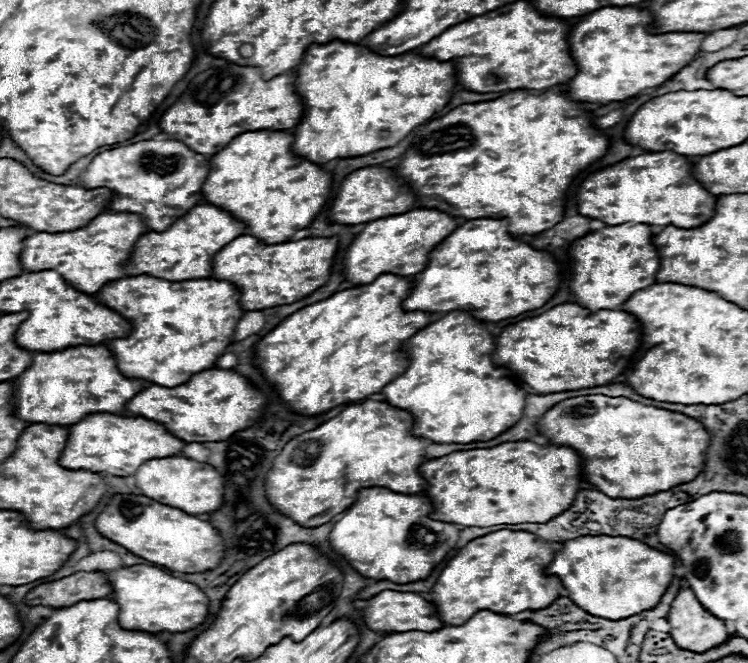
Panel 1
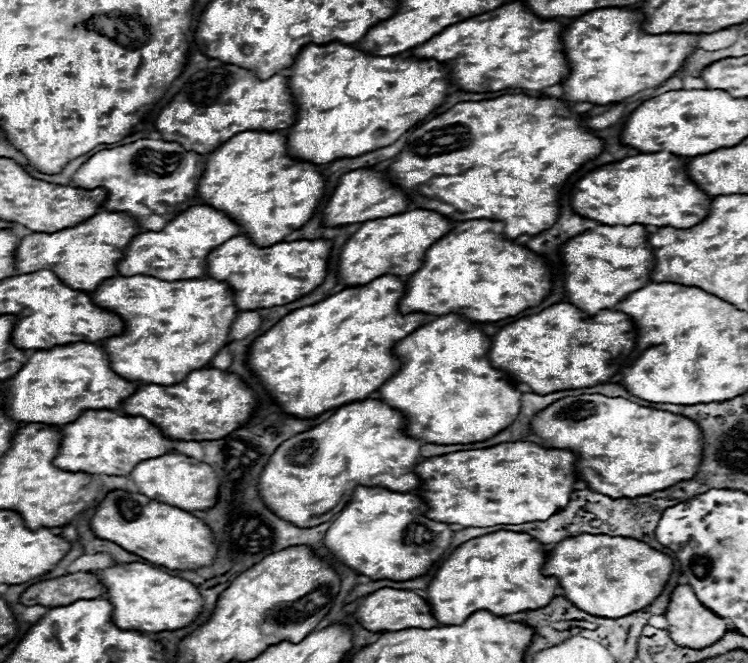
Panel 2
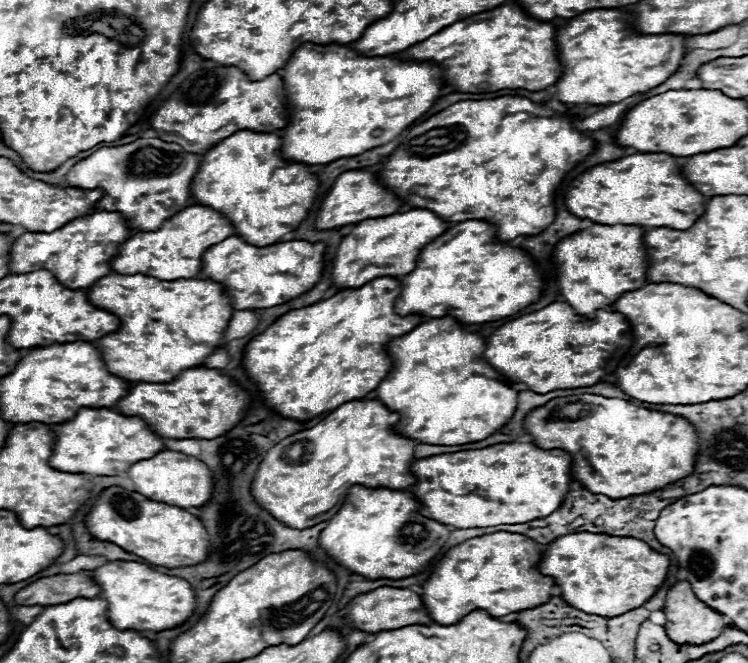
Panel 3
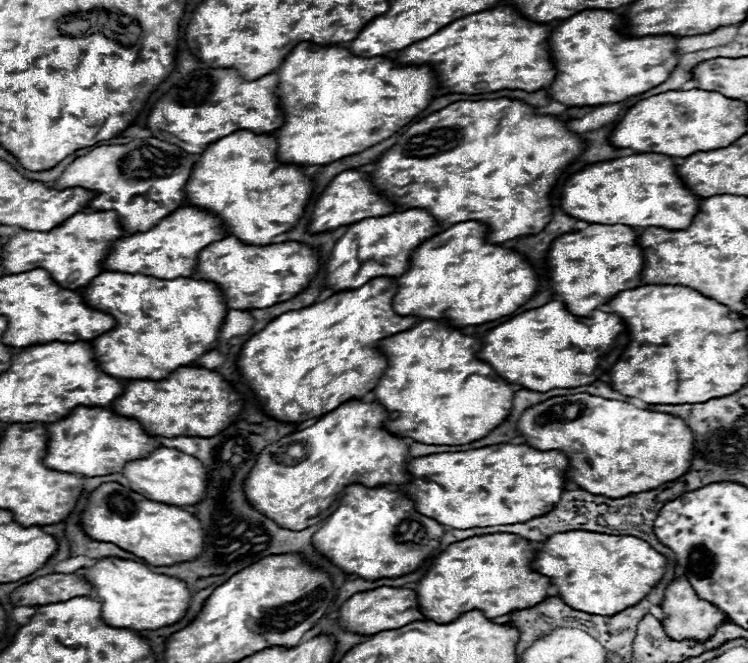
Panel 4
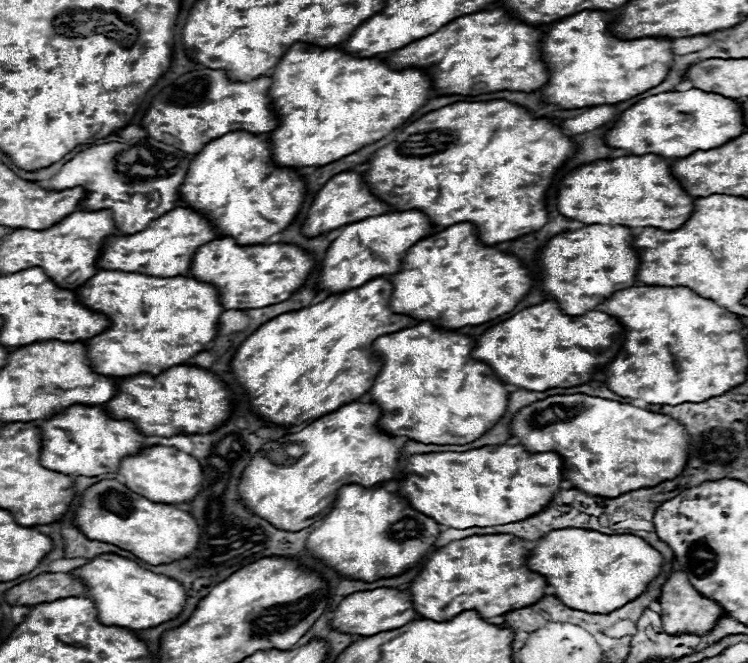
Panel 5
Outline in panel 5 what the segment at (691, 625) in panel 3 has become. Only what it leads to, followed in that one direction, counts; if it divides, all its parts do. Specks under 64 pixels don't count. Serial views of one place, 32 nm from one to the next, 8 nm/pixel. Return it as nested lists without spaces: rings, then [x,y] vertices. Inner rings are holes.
[[[672,572],[672,576],[668,578],[668,582],[662,588],[662,626],[668,634],[698,634],[704,636],[706,632],[710,632],[714,628],[714,622],[718,622],[718,618],[722,618],[724,610],[712,602],[702,598],[696,588],[688,582],[688,576],[684,572]]]

